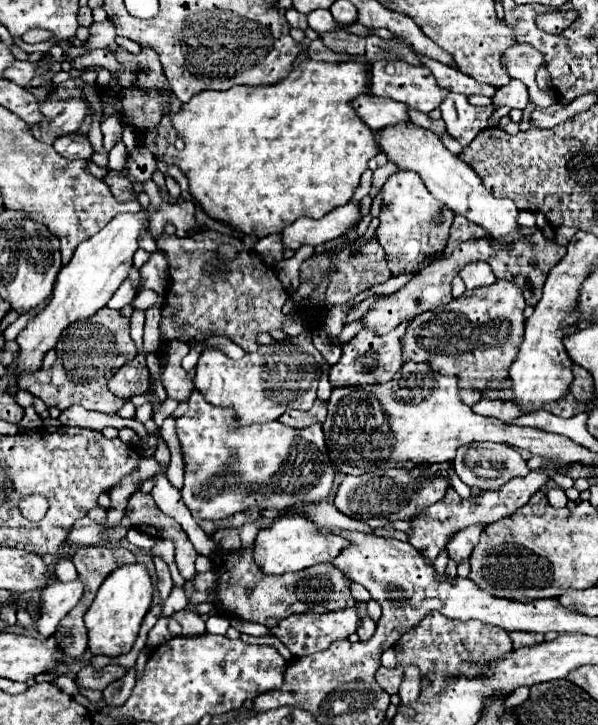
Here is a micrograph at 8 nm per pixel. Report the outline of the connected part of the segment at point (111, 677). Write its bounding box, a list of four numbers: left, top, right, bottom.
[76,663,126,691]

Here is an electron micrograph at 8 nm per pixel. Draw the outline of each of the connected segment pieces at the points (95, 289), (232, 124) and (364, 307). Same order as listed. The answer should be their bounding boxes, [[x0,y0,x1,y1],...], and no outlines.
[[8,207,150,375],[135,55,380,237],[345,295,384,325]]

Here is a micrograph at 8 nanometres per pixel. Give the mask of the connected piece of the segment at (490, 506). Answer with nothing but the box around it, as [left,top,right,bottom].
[408,469,550,563]

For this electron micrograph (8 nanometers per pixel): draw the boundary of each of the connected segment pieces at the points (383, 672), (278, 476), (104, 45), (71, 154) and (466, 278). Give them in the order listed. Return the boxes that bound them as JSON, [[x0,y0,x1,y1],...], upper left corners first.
[[376,611,512,695],[176,391,336,521],[86,21,122,49],[54,133,94,159],[459,263,496,289]]

